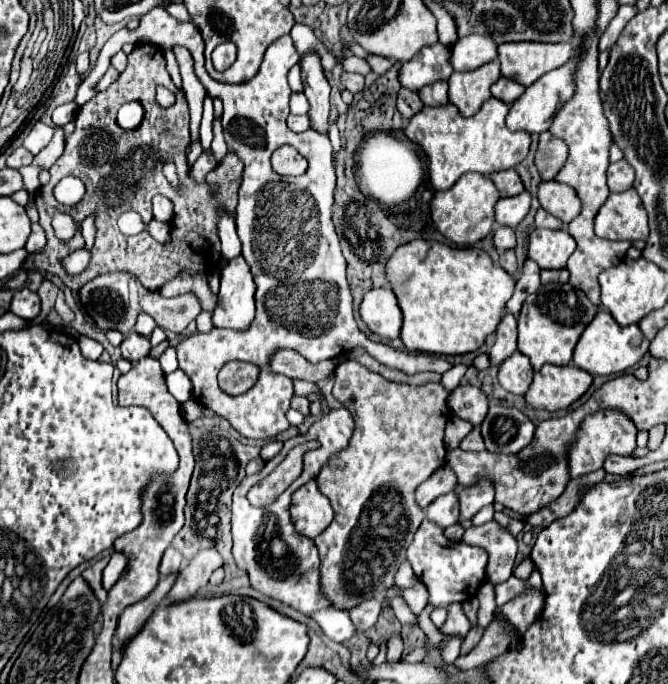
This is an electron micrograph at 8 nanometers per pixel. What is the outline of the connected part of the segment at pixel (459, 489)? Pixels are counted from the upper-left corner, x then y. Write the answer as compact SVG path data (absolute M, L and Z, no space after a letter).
M480 478L480 482L476 482L476 486L460 486L460 484L456 484L454 492L458 494L458 502L460 502L458 524L462 524L464 520L470 520L480 508L494 502L492 482L488 482L488 478Z

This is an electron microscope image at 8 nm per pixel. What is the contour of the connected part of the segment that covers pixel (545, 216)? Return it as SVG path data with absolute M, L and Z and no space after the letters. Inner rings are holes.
M538 210L536 212L536 228L550 228L550 230L558 230L558 228L562 228L564 224L556 218L556 216L552 216L552 214L548 214L546 210Z

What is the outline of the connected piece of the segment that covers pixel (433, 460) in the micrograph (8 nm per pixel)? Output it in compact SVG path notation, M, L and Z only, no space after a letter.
M346 360L334 370L332 396L342 402L356 420L354 434L344 450L330 458L318 478L318 488L334 508L332 524L314 540L322 560L322 590L332 600L334 608L350 610L368 598L382 598L392 586L400 564L406 560L406 550L424 520L424 510L414 502L414 490L440 466L446 464L444 426L448 422L448 394L442 384L408 386L394 384L380 374L370 372L354 360Z

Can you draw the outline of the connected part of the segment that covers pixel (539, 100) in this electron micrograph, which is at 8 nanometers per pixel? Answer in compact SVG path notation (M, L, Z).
M578 54L566 62L562 68L558 70L552 70L548 74L544 74L542 78L538 78L532 86L526 88L526 92L510 106L510 112L506 116L506 126L510 130L524 130L524 132L530 132L530 134L540 134L540 132L546 132L552 124L552 118L556 114L556 110L574 94L574 80L572 80L572 72L576 68L576 60L578 60Z

